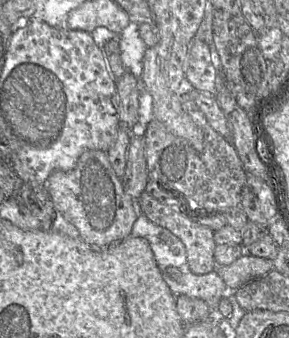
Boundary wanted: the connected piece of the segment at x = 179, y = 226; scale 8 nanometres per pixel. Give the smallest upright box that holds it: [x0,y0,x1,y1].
[138,191,217,275]

